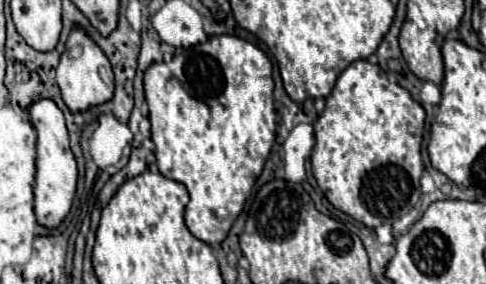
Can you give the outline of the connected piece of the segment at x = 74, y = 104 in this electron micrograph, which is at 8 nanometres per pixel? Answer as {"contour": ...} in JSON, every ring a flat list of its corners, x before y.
{"contour":[[74,28,68,36,66,50,56,68,56,82,60,86,62,100,70,108,70,112,82,112,92,106,104,104,112,98,112,92,114,92,112,66,108,64,108,58,104,56,104,52,80,28]]}

